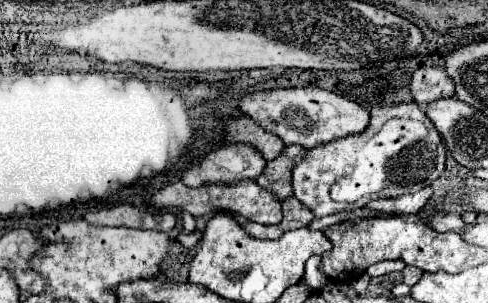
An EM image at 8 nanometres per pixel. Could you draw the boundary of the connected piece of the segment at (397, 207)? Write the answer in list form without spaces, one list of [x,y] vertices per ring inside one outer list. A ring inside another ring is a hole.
[[[426,186],[420,192],[406,194],[400,198],[382,198],[382,200],[372,200],[366,208],[374,210],[376,216],[380,214],[396,214],[396,216],[406,216],[406,214],[418,214],[418,210],[428,202],[432,196],[432,188]]]

